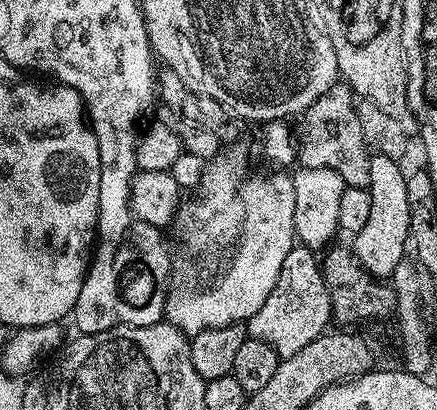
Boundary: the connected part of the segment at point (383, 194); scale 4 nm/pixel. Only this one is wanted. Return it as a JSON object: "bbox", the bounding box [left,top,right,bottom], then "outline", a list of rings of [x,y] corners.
{"bbox":[351,154,411,280],"outline":[[[373,154],[370,157],[371,180],[367,189],[371,196],[371,213],[367,216],[367,225],[351,238],[356,263],[378,280],[388,279],[395,272],[396,265],[407,258],[411,208],[407,208],[406,171],[401,170],[401,165],[391,156]]]}

